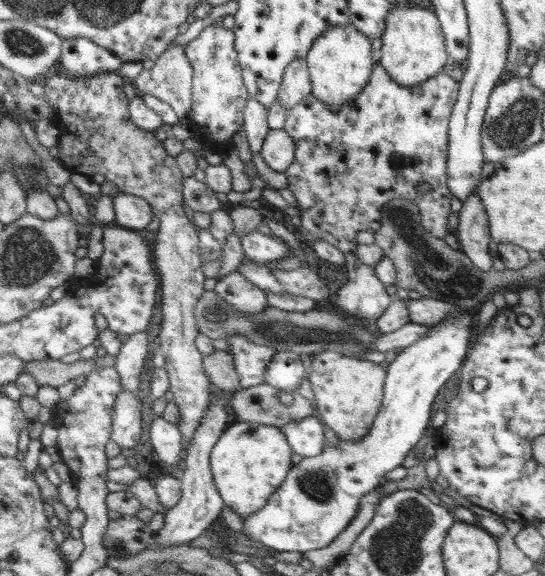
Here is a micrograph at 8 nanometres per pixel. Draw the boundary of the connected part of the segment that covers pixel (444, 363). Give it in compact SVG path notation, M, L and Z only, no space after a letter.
M462 313L458 317L452 317L452 319L446 319L442 323L430 326L430 330L418 338L418 341L405 347L385 369L383 402L368 435L365 435L360 441L339 439L336 446L330 446L327 442L320 455L303 457L298 464L293 464L286 479L270 496L268 503L256 513L250 514L248 519L243 519L244 534L276 551L305 553L330 545L330 542L334 541L334 538L342 533L350 521L356 517L360 498L383 483L384 475L388 471L402 466L408 451L415 447L423 437L424 431L429 427L430 417L432 417L430 411L432 411L434 399L442 386L449 379L458 375L470 350L472 342L469 339L472 325L476 325L476 317Z

